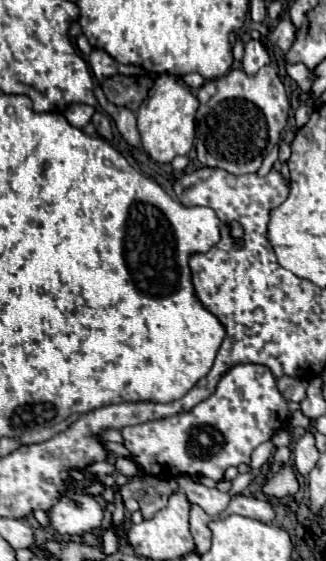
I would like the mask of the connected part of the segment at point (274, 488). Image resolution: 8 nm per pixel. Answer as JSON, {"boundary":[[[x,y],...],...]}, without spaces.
{"boundary":[[[283,464],[283,468],[279,470],[277,476],[273,476],[271,480],[267,480],[267,484],[263,484],[263,492],[269,496],[277,496],[277,498],[287,496],[287,494],[295,494],[297,488],[299,488],[297,478],[287,464]]]}

